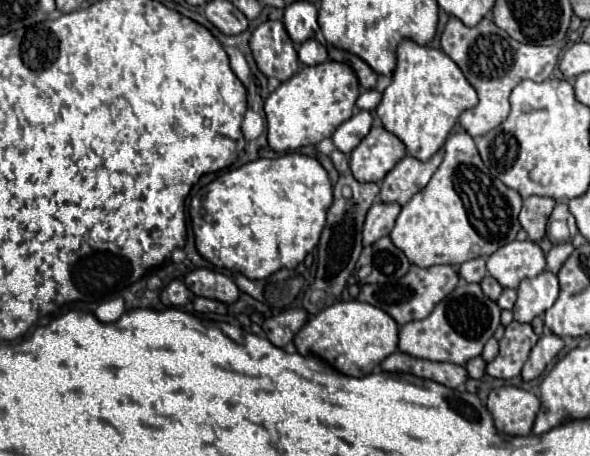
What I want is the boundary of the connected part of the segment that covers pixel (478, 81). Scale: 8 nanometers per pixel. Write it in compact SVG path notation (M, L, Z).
M451 16L441 34L441 48L449 58L457 62L457 66L463 70L463 74L479 94L479 104L471 110L465 110L459 116L459 124L473 138L483 136L489 130L497 128L509 116L509 94L521 80L525 78L531 78L535 82L547 80L559 58L559 46L521 44L513 40L505 30L497 28L489 16L485 16L473 28L465 26L459 18Z

